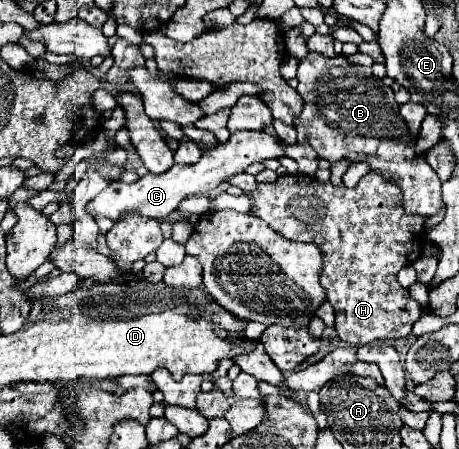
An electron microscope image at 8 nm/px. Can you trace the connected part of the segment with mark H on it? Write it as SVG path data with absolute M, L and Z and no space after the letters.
M373 171L367 173L355 189L319 183L309 175L281 175L273 183L257 183L257 189L247 195L253 199L251 215L263 219L285 239L315 243L321 249L325 261L321 285L327 291L327 301L335 309L335 329L345 343L361 347L377 339L399 339L411 335L411 327L419 319L421 305L397 283L397 273L421 255L423 219L407 215L401 209L401 191L395 185Z

